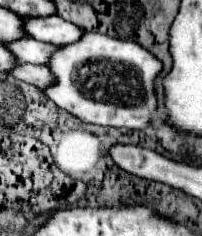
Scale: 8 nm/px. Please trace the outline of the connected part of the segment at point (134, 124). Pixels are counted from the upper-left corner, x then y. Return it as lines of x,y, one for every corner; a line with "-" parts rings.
84,32
80,40
58,46
46,66
54,74
54,84
46,86
44,94
58,108
82,122
144,130
156,110
154,78
162,70
162,62
150,56
148,50
142,50
136,42

